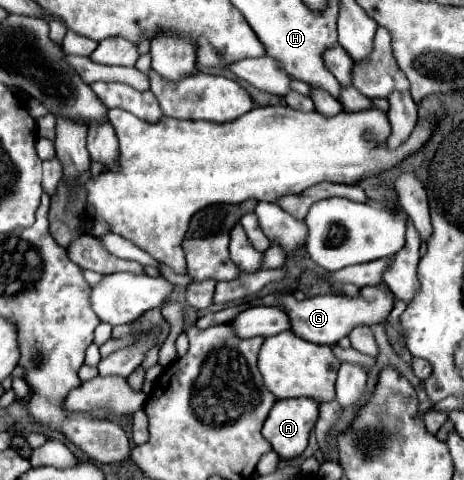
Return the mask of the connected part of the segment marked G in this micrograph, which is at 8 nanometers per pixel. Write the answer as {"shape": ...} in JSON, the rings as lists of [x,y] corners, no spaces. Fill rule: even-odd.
{"shape":[[[385,284],[379,286],[365,286],[357,298],[349,296],[315,296],[315,298],[305,298],[297,300],[293,294],[267,294],[263,298],[257,298],[251,302],[251,306],[279,306],[291,320],[291,330],[295,336],[309,340],[313,344],[335,344],[343,336],[347,336],[355,326],[371,326],[379,324],[383,318],[389,316],[393,308],[393,294]]]}

